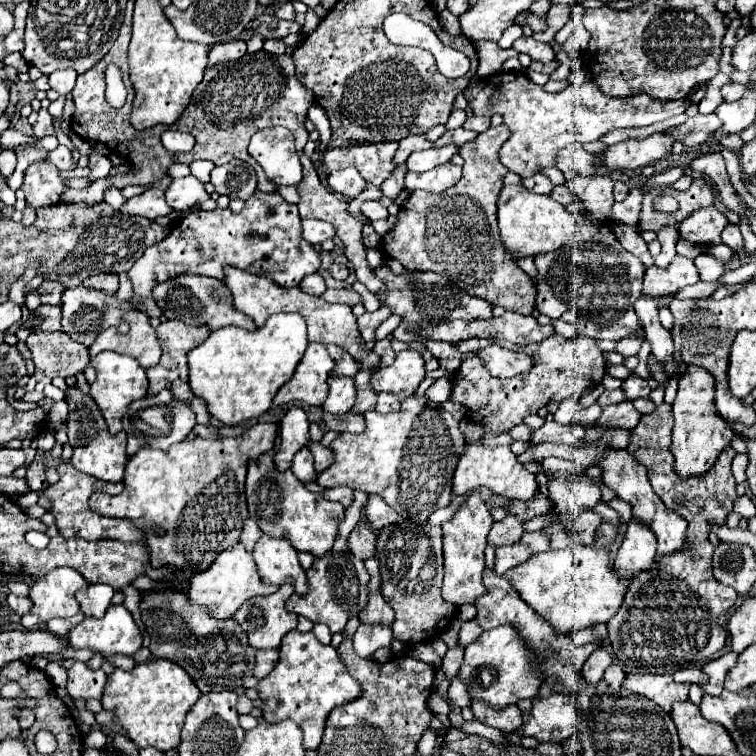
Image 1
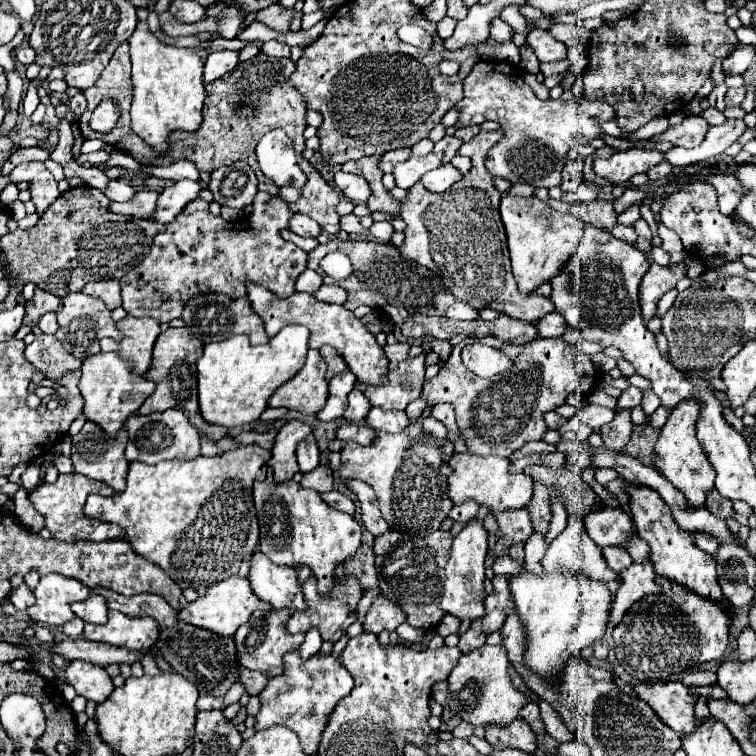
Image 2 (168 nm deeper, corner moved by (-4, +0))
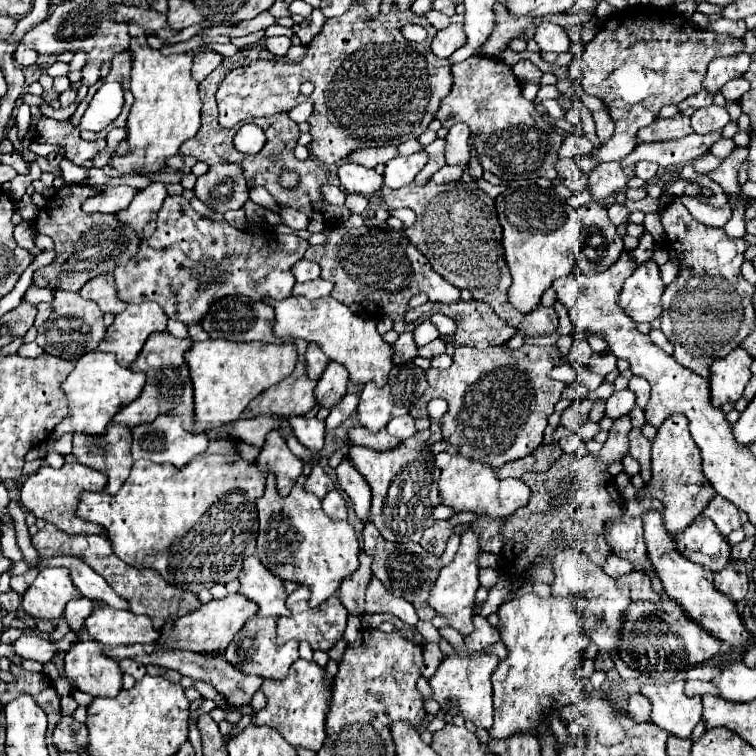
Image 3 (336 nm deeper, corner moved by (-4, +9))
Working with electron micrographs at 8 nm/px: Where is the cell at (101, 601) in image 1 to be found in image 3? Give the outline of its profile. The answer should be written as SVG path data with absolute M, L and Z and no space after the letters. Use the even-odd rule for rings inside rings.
M87 598L71 600L71 602L67 604L63 616L65 616L65 620L67 620L71 632L79 632L79 630L81 630L81 626L83 626L87 614L91 612L91 608L93 608L93 602L87 600Z

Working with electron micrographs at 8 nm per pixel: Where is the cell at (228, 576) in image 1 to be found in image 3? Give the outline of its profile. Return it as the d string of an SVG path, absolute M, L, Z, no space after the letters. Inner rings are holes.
M241 594L225 596L223 600L211 600L203 604L199 610L179 618L173 624L173 630L165 638L165 648L169 650L189 650L195 654L221 654L231 644L231 638L241 630L241 626L257 614L255 602L247 602Z

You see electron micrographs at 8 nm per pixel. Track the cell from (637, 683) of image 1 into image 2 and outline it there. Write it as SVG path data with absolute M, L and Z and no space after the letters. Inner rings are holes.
M665 681L665 683L639 683L633 691L645 699L653 711L681 737L689 735L695 727L693 707L697 703L697 695L689 691L681 681Z

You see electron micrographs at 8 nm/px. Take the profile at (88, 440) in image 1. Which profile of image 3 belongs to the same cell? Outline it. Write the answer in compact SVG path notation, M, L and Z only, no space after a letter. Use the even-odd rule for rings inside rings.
M127 428L127 434L119 438L119 444L107 444L103 442L103 436L87 436L87 434L75 434L73 436L73 456L77 462L95 468L99 472L105 472L109 478L105 492L117 494L119 488L125 484L133 458L131 458L131 430Z

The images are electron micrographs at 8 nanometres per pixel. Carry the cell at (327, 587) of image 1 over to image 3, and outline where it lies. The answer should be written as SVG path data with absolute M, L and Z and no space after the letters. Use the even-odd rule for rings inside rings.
M299 586L293 594L287 596L287 608L291 610L289 618L279 618L277 620L277 642L285 644L289 640L297 640L297 642L309 642L313 650L331 650L343 636L345 624L347 624L347 610L343 608L343 604L339 602L337 596L329 598L327 602L323 602L323 606L317 608L309 608L307 606L309 600L309 590L307 586Z

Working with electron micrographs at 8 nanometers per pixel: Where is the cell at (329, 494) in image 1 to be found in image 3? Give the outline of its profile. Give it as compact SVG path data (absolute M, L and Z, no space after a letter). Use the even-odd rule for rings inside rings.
M331 490L323 498L323 510L331 520L347 520L347 502L337 490Z

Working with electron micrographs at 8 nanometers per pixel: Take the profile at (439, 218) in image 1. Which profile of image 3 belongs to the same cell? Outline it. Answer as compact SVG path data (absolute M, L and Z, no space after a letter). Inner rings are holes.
M429 180L425 186L415 186L415 182L411 182L411 186L403 188L403 190L387 190L387 186L383 186L383 190L379 194L385 200L390 216L391 211L401 209L403 206L411 208L417 214L415 224L411 228L405 228L405 234L423 252L423 256L429 258L433 270L439 272L447 282L451 282L457 288L467 288L471 292L473 300L487 302L501 320L505 320L509 326L517 328L525 336L553 334L557 330L557 314L555 314L553 308L537 306L537 310L533 310L531 314L519 314L507 302L507 288L511 286L511 274L509 274L505 258L503 258L501 226L499 226L499 220L497 220L495 202L493 202L493 198L489 198L485 192L481 192L477 188L475 180L471 180L469 184L461 182L461 180L459 182L451 182L451 184L435 184L433 180Z

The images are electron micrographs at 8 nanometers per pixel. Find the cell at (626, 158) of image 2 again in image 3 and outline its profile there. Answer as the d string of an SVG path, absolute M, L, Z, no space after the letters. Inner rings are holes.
M619 162L601 164L599 170L595 170L595 174L589 174L587 178L589 178L589 190L599 204L607 204L609 196L623 192L623 188L629 182L629 178L623 172L623 168L619 166Z

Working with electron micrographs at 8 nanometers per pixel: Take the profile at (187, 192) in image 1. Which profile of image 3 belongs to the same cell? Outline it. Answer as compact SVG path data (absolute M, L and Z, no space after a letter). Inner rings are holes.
M153 182L151 186L139 190L131 204L125 210L119 210L115 216L119 222L131 226L141 242L151 238L157 228L157 212L167 198L165 184Z

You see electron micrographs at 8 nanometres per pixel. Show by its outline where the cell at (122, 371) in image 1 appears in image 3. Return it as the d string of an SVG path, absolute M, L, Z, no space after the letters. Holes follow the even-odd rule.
M87 352L77 362L73 372L63 380L61 390L67 396L69 414L63 422L59 422L53 430L53 438L61 438L63 434L81 432L89 436L101 436L107 428L107 424L113 420L113 416L127 404L131 404L145 386L145 374L143 372L131 372L129 368L123 368L117 364L115 354L105 352Z

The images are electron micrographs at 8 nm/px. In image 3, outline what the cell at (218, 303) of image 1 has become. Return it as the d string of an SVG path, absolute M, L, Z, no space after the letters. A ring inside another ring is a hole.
M227 296L221 298L211 306L211 310L205 314L201 328L209 334L209 338L221 338L231 342L265 342L265 344L281 344L281 340L273 334L275 324L275 312L265 302L255 302L243 296Z

